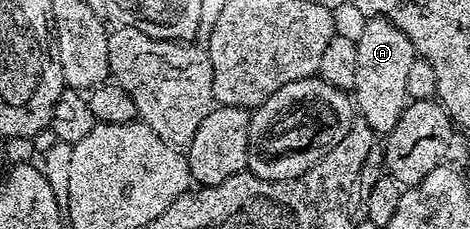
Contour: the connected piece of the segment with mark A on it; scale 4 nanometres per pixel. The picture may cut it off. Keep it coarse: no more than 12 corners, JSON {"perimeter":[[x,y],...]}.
{"perimeter":[[367,18],[354,39],[350,93],[385,135],[406,104],[408,37]]}

